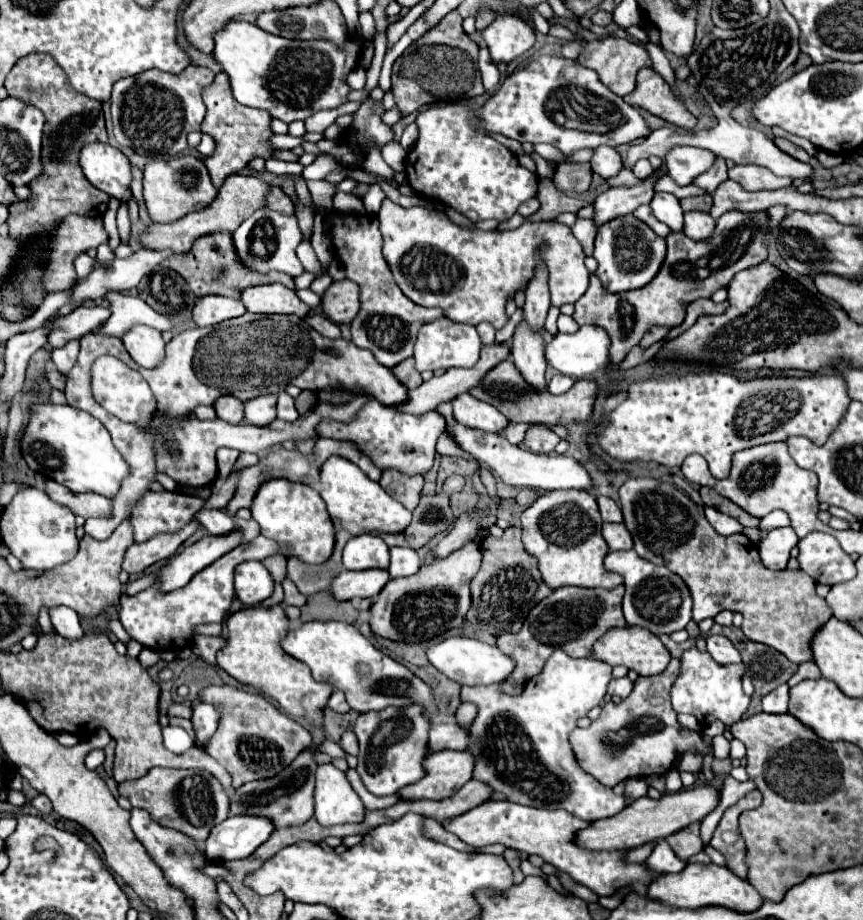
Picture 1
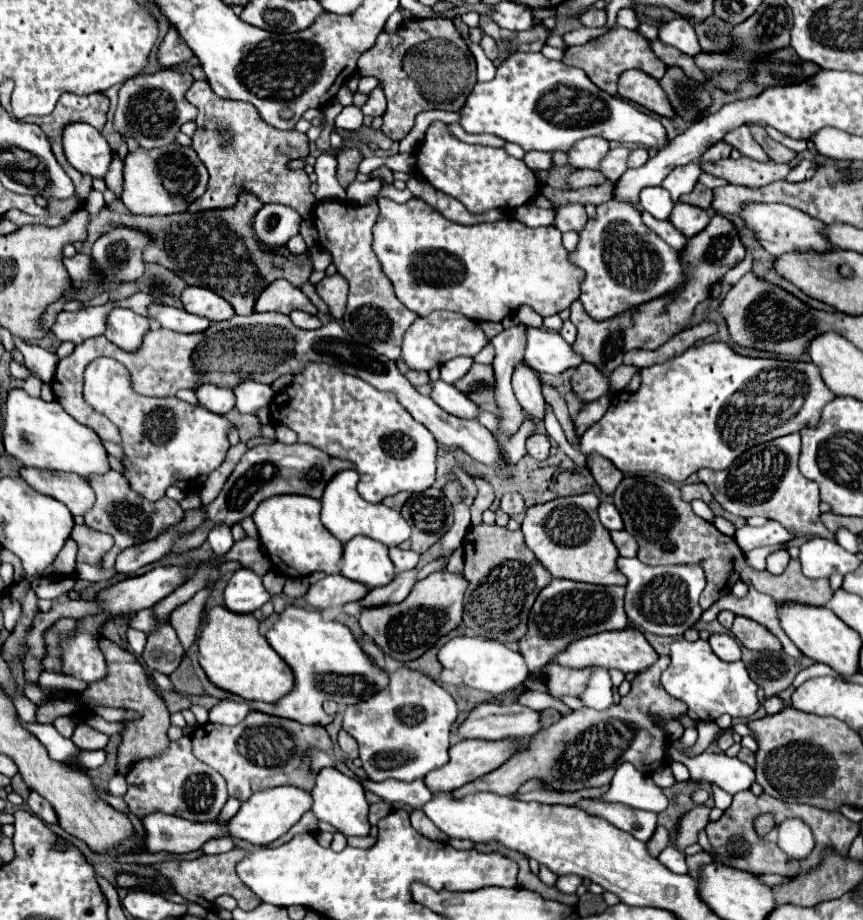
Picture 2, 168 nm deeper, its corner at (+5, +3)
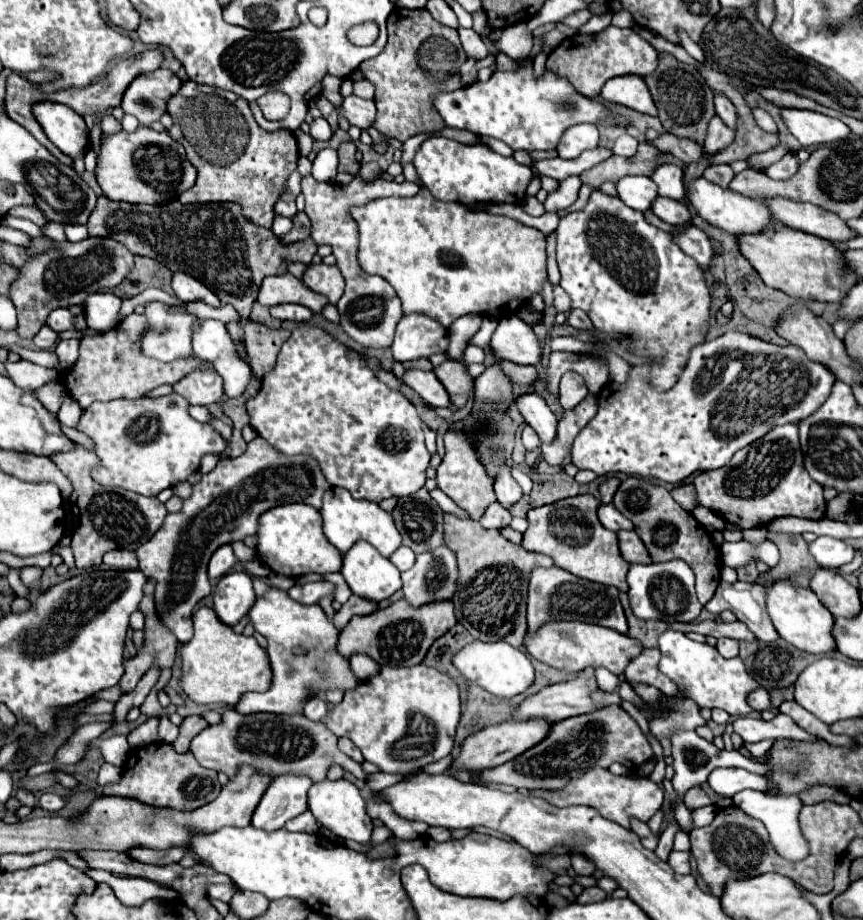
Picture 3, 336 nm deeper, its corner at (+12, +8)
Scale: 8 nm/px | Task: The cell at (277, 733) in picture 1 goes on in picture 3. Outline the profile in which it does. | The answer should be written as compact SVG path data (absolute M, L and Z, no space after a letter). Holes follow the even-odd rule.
M225 709L221 723L209 725L199 735L195 735L189 749L199 765L221 771L229 779L237 775L241 765L249 765L259 775L267 777L293 773L305 775L311 781L323 781L327 767L331 763L339 763L343 769L351 771L357 779L365 781L361 765L337 749L337 737L323 723L309 721L307 717L275 715L275 713L239 715L233 709Z

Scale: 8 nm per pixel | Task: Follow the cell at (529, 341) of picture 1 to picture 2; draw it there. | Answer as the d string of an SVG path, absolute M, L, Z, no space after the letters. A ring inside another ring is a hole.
M524 362L516 368L514 376L512 376L512 386L514 386L514 394L522 406L522 410L526 412L526 416L530 420L542 422L546 416L546 402L544 396L540 392L540 378L536 372L532 372Z

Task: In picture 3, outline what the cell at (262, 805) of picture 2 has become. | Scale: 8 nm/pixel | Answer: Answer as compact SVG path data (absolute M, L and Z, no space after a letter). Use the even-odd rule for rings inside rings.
M273 777L253 811L251 825L261 831L277 831L289 819L307 811L307 791L313 785L309 777Z

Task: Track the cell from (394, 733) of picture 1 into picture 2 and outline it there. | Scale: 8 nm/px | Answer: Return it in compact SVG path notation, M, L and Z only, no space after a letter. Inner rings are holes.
M410 668L390 672L388 686L344 712L342 728L358 742L364 770L374 782L388 778L412 782L448 762L450 728L458 718L454 698L432 678Z

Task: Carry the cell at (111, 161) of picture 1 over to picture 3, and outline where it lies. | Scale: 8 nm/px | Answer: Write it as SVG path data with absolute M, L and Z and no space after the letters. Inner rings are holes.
M37 103L33 107L35 119L41 123L43 131L51 143L71 159L77 159L89 149L89 129L81 115L73 113L67 105L61 103Z

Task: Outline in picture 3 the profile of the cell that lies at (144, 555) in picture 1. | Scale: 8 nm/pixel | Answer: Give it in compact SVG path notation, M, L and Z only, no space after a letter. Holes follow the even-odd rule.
M113 549L105 553L103 563L113 569L137 569L137 553L129 549Z

